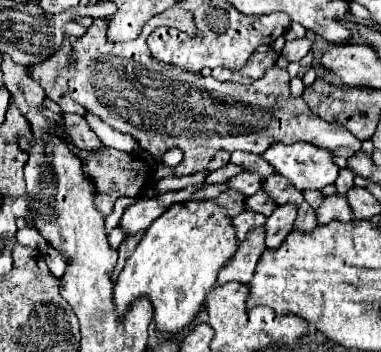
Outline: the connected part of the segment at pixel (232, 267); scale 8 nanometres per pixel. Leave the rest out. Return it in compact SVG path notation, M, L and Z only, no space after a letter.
M264 226L250 230L246 238L238 244L236 254L218 272L218 284L226 284L236 278L252 278L264 250Z

